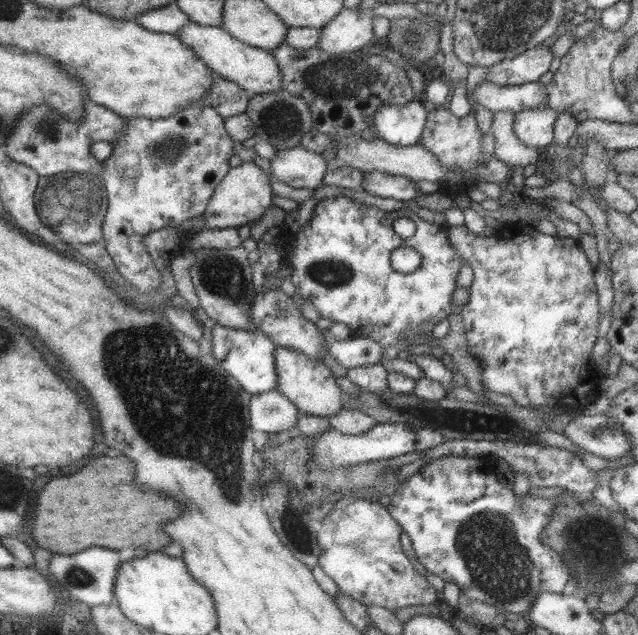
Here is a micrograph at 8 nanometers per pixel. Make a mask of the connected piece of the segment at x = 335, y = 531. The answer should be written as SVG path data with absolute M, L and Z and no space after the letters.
M356 497L331 509L319 524L317 566L334 580L340 592L362 605L384 607L392 612L398 607L440 601L438 592L428 585L424 575L412 568L402 552L398 542L402 531L385 506L373 499Z

